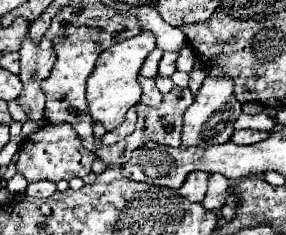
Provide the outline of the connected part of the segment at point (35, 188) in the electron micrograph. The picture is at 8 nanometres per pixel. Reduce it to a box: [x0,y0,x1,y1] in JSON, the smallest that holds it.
[26,180,56,198]

